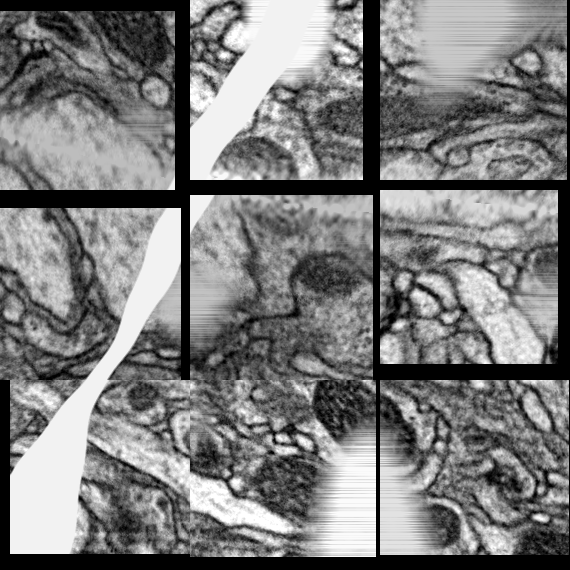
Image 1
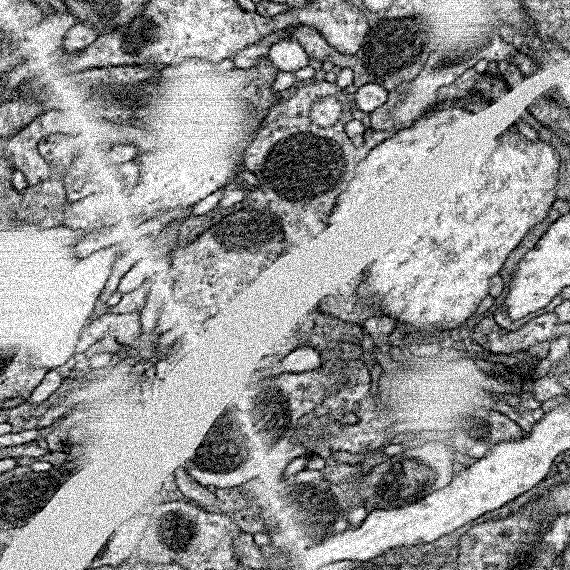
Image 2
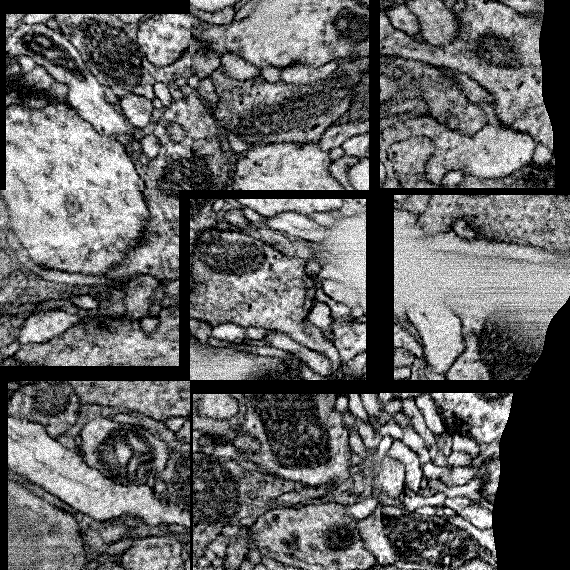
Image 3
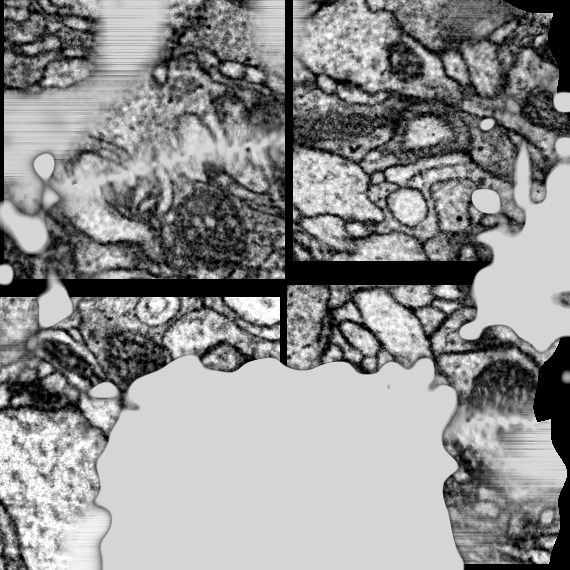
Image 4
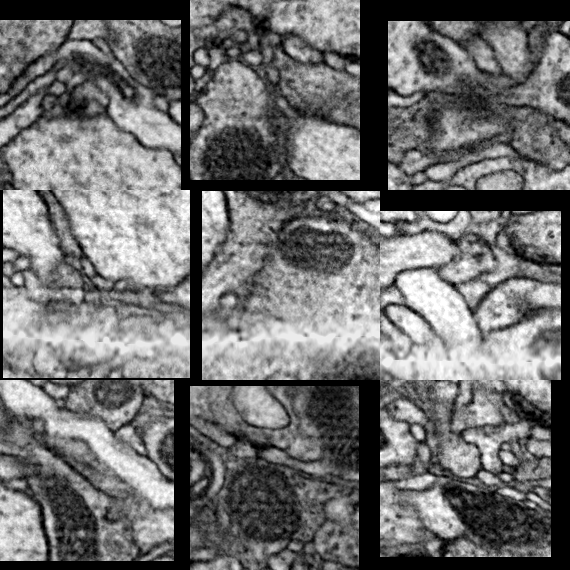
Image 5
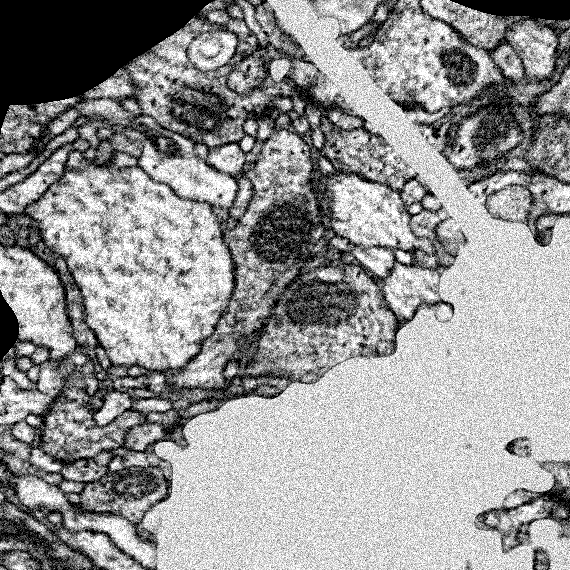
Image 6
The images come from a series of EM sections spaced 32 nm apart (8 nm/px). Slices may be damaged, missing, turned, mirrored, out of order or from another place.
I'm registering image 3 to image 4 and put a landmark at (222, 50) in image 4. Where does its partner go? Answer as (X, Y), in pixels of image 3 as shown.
(213, 316)

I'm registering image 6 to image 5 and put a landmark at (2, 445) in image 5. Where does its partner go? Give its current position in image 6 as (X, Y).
(18, 543)

